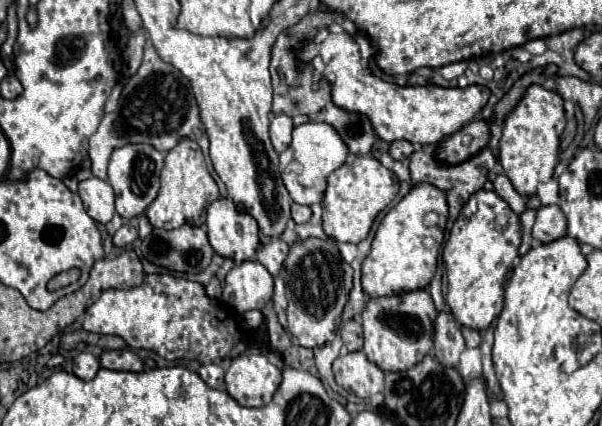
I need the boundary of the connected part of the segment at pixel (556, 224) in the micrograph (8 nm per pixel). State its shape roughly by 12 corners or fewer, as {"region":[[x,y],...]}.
{"region":[[541,206],[533,226],[537,242],[565,234],[567,220],[559,206]]}

